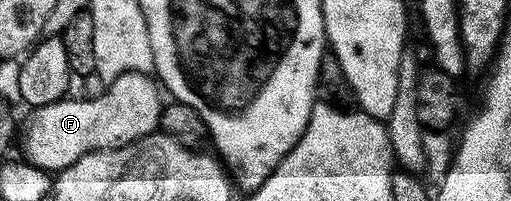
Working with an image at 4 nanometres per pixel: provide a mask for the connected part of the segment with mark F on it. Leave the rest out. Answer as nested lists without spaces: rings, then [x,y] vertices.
[[[127,72],[116,77],[105,87],[104,92],[97,96],[79,98],[80,100],[65,98],[41,108],[31,109],[24,120],[23,159],[34,167],[43,168],[49,174],[58,174],[87,152],[101,148],[121,148],[124,144],[132,144],[144,136],[151,136],[160,128],[162,101],[160,102],[159,91],[161,92],[161,89],[151,75]]]

